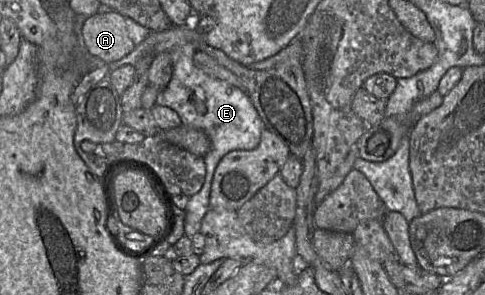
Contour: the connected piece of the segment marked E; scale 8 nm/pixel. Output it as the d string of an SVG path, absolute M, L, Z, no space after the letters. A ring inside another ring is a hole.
M126 18L127 32L130 39L136 45L135 49L121 59L121 66L125 64L134 65L137 61L146 55L156 56L163 52L169 53L172 60L173 74L168 85L162 90L158 96L157 103L159 105L167 106L178 113L181 118L182 124L185 126L197 128L203 130L211 140L211 149L204 156L204 162L206 165L206 176L204 184L201 190L192 195L189 199L189 202L185 208L185 225L184 233L188 237L194 236L197 232L200 231L202 220L205 214L208 212L210 207L210 194L212 180L216 167L218 166L221 159L229 152L233 150L253 150L255 149L261 139L261 133L266 128L264 122L262 121L258 111L256 110L251 98L249 95L239 89L238 87L223 81L217 78L211 77L206 74L201 69L195 67L193 63L193 55L195 52L195 46L189 44L185 37L186 28L189 28L189 25L184 26L173 26L168 30L162 32L151 32L149 29L143 27L132 19ZM209 96L209 98L204 99L203 109L199 109L199 106L196 106L196 97L204 99L204 97Z

